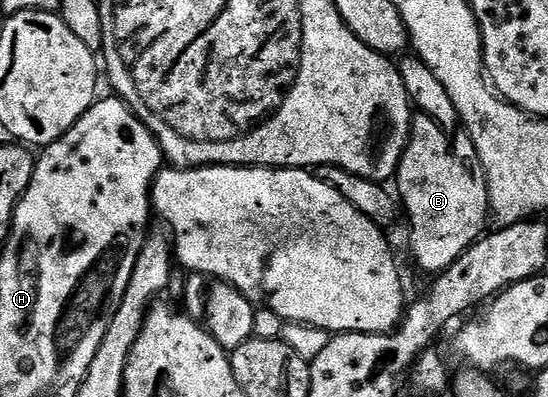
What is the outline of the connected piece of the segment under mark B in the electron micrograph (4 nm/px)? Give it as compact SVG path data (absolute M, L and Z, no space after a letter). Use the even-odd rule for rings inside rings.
M416 114L411 120L411 136L407 148L399 162L397 184L398 198L401 207L407 210L407 247L411 250L411 259L423 271L438 273L449 269L453 261L457 261L469 248L478 243L481 236L488 230L491 198L487 188L487 174L483 171L481 157L477 157L477 149L466 134L452 136L443 131L437 121L429 121L429 117Z

